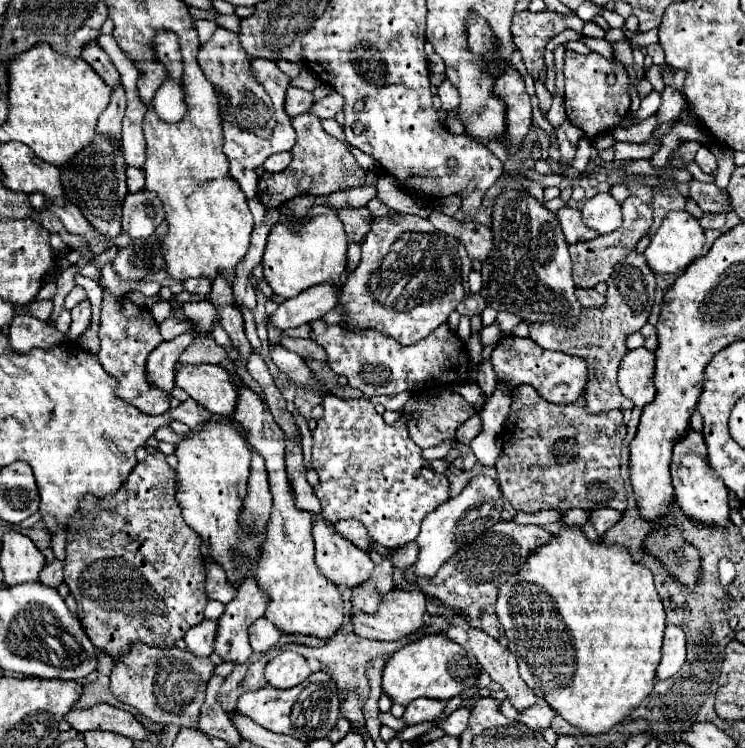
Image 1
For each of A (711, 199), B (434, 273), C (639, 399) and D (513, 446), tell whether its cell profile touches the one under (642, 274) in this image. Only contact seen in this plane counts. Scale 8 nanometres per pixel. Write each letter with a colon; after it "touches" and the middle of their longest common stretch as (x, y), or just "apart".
A: apart
B: apart
C: touches (619, 386)
D: touches (598, 411)

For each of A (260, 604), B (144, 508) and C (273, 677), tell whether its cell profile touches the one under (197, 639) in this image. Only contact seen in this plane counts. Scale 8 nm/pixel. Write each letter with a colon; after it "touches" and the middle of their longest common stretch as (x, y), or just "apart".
A: touches (216, 635)
B: touches (192, 627)
C: apart

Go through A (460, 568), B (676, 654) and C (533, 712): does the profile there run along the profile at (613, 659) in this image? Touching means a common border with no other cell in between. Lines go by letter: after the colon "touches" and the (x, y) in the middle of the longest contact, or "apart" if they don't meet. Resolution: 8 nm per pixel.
A: touches (508, 579)
B: touches (661, 651)
C: touches (550, 704)

